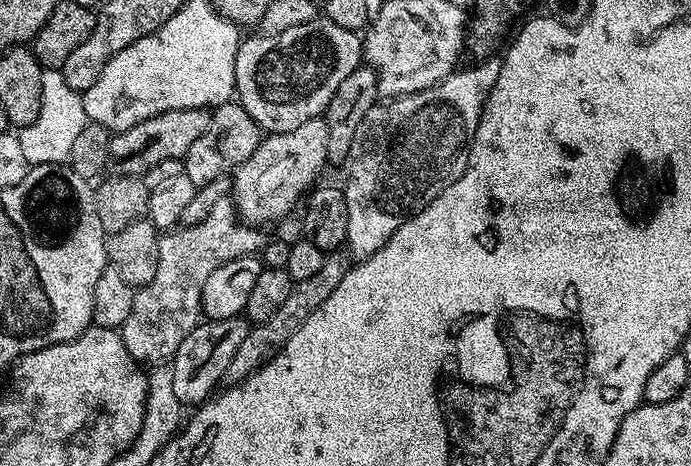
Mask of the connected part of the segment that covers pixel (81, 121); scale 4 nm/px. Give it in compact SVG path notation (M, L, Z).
M47 68L42 72L42 106L38 118L28 126L21 127L18 132L22 154L26 155L29 165L61 164L71 159L75 139L86 124L83 95L70 89L61 69Z

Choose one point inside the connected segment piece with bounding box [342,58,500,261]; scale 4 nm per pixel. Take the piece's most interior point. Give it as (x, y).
(406, 151)

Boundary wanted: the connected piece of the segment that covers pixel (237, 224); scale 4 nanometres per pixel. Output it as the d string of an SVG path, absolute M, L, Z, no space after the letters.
M231 199L214 202L214 210L202 218L197 224L186 224L165 231L160 238L160 249L158 250L158 270L149 284L143 288L135 289L134 306L130 310L130 318L119 328L120 337L130 350L130 354L141 365L160 366L171 361L175 356L178 346L182 346L186 334L194 330L202 320L202 288L206 286L206 278L218 270L218 266L226 266L234 258L251 256L259 253L266 244L266 237L259 227L245 224L240 219L236 205Z

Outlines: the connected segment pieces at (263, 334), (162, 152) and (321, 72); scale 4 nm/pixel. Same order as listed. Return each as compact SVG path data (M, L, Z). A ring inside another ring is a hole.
M332 254L325 259L322 270L316 271L310 278L295 281L286 302L278 306L270 318L249 327L242 346L238 346L238 351L234 353L230 366L226 366L223 383L228 386L240 384L247 376L257 372L263 364L270 362L270 358L274 358L278 354L278 350L282 350L282 346L286 346L286 342L294 334L294 330L298 330L298 326L302 326L302 322L306 322L306 318L310 318L310 314L314 310L318 310L318 306L322 306L322 302L326 302L326 298L330 298L330 294L334 294L334 290L338 290L338 282L342 282L349 267L349 261L344 261L340 254Z
M207 108L194 110L170 110L166 114L158 114L154 118L146 118L146 122L138 122L138 126L130 126L124 132L117 132L110 142L110 157L121 164L121 169L132 174L142 174L150 166L158 162L166 162L166 158L181 159L188 153L190 146L206 134L206 126L210 126L211 111Z
M323 18L282 30L282 34L255 35L241 39L235 95L264 134L289 132L320 116L334 98L334 90L362 64L361 37Z

